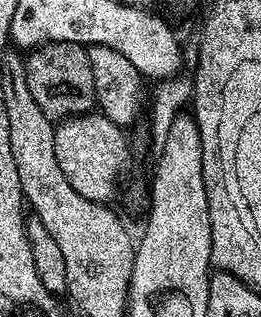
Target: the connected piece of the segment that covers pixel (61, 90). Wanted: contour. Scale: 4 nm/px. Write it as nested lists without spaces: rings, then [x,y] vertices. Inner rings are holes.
[[[55,42],[32,49],[24,57],[27,85],[39,108],[54,122],[90,113],[97,103],[89,48],[83,44]]]

